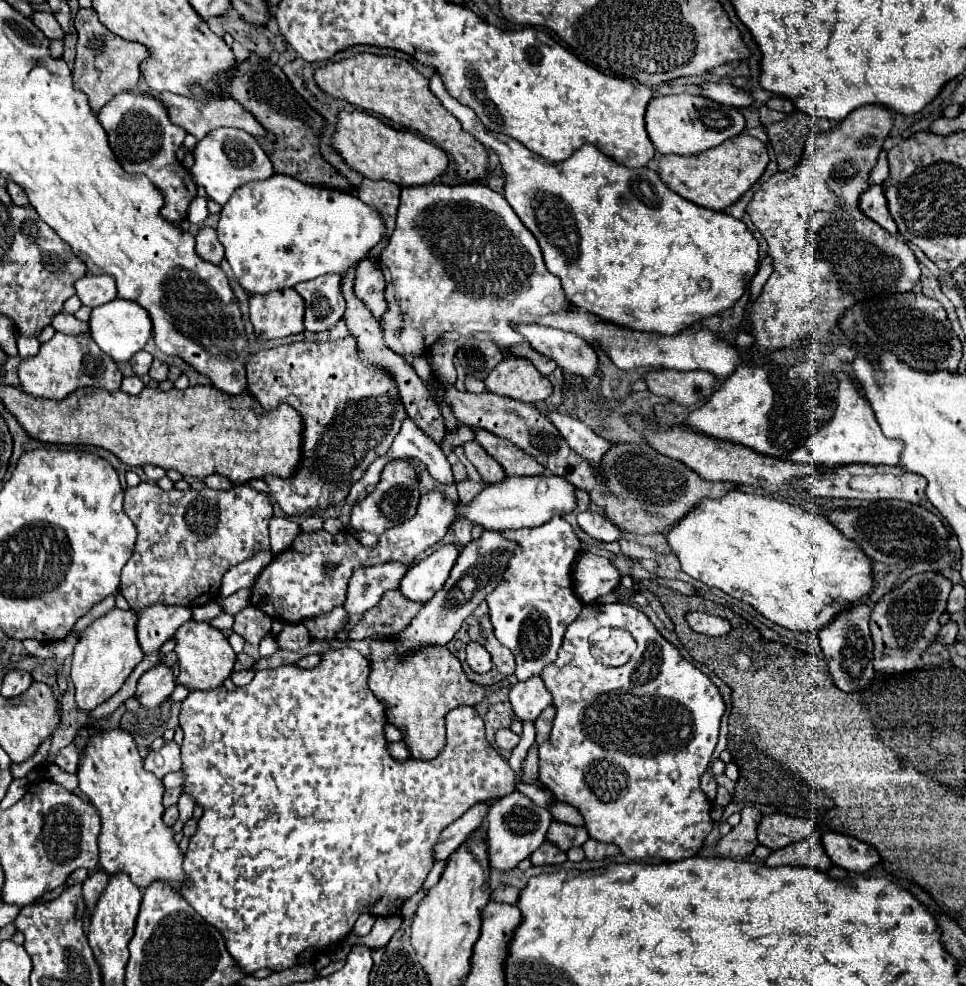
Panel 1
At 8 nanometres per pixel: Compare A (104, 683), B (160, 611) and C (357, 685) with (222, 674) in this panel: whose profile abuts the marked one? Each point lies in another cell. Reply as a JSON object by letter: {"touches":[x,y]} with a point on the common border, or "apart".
{"A":"apart","B":{"touches":[180,626]},"C":{"touches":[207,689]}}

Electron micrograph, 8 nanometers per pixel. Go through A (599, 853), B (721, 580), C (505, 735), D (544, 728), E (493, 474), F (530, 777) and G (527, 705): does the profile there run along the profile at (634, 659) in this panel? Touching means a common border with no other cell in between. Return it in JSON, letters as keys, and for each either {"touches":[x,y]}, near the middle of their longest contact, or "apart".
{"A":{"touches":[606,843]},"B":"apart","C":"apart","D":{"touches":[551,725]},"E":"apart","F":{"touches":[538,762]},"G":{"touches":[546,688]}}

